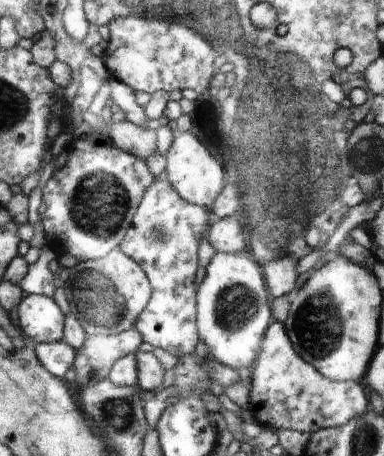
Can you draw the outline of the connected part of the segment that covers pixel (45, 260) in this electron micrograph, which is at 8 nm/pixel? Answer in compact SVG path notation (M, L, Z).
M49 243L42 248L42 254L37 262L29 265L26 276L20 282L20 288L28 294L44 295L52 297L56 286L54 286L54 274L50 271L48 264L58 256L55 248Z

